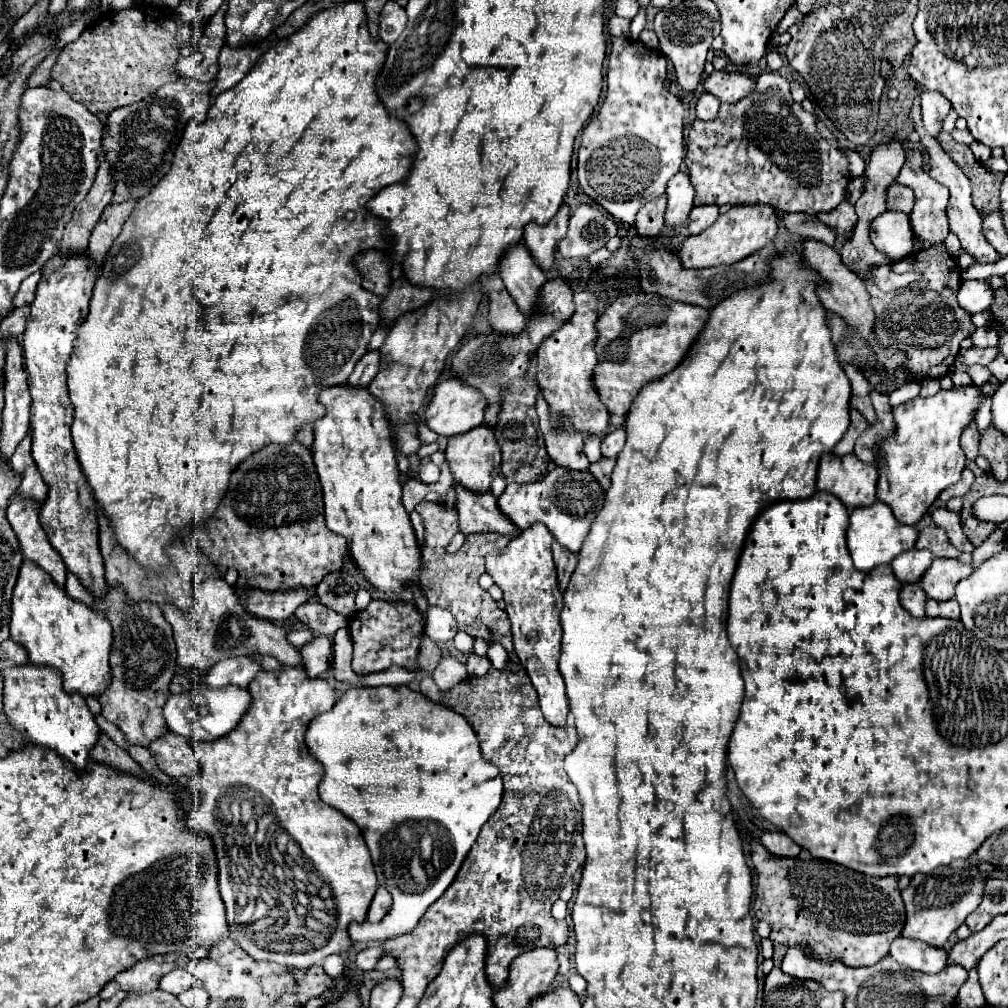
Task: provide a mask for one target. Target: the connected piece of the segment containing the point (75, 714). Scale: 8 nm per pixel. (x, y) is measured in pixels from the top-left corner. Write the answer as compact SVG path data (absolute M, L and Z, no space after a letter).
M26 664L26 668L8 668L8 670L2 672L2 676L4 676L4 712L8 716L8 722L28 742L56 750L62 758L70 760L78 770L84 770L84 766L90 758L90 750L96 744L98 734L100 734L100 728L94 722L94 714L88 710L84 698L80 698L80 694L64 692L62 674L56 668L50 668L50 666Z

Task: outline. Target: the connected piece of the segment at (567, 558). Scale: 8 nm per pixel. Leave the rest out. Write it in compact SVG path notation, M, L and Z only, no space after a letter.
M552 544L552 554L554 554L556 570L558 570L558 586L560 586L560 592L564 592L572 576L572 568L576 568L576 556L572 552L564 552L560 544Z

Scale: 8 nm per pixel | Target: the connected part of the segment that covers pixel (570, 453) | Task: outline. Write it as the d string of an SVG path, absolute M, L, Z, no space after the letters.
M538 394L536 410L540 416L540 428L546 440L546 452L552 464L560 468L568 468L568 470L588 472L590 462L582 450L584 440L580 440L580 436L568 436L568 432L552 432L552 426L548 420L548 406L544 404L544 398L540 394Z

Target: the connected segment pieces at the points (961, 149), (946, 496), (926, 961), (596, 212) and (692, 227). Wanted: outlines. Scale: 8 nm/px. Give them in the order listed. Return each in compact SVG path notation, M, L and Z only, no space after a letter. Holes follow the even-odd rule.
M954 144L954 160L962 168L962 172L972 182L972 200L974 206L980 210L980 214L986 214L1000 206L998 190L1004 180L1002 172L990 172L986 170L970 152L966 144ZM958 146L958 148L956 148Z
M966 468L966 470L962 472L962 480L960 480L960 482L956 482L956 484L952 484L950 488L946 488L946 490L940 494L940 502L944 502L944 504L946 504L950 498L956 498L956 496L966 496L966 494L970 492L972 480L974 480L974 474Z
M902 936L892 942L890 956L898 964L904 964L904 968L926 974L938 974L948 964L948 952L944 948L932 948L918 940L902 940Z
M580 204L568 226L568 234L558 242L558 252L564 258L584 258L618 234L616 220L598 204Z
M704 204L704 206L694 206L690 216L688 216L688 230L690 234L700 234L708 226L712 226L718 218L720 206L716 204Z

